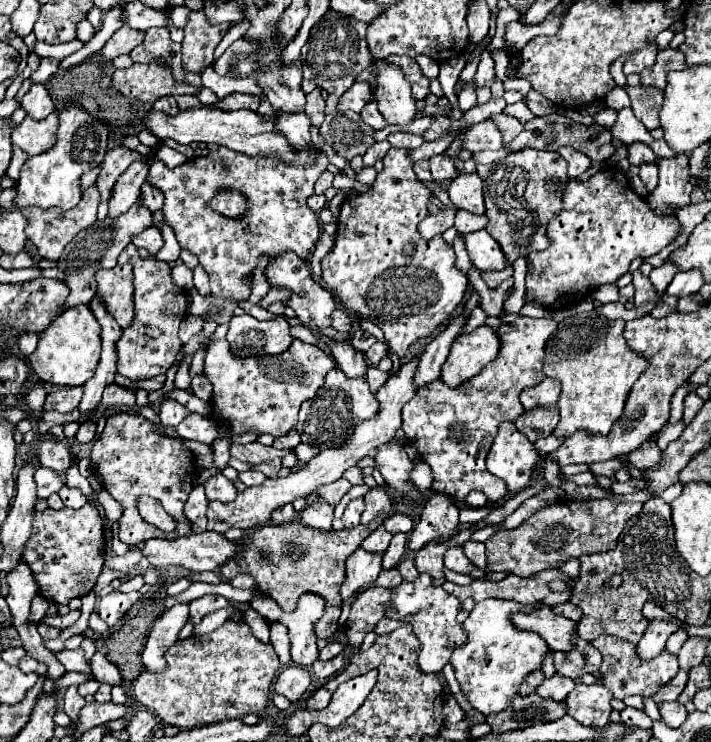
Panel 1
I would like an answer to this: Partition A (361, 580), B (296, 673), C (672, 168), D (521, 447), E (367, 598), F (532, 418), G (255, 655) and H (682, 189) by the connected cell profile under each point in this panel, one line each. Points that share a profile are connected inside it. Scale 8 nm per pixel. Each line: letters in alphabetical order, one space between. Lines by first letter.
A
B
C H
D
E
F
G

